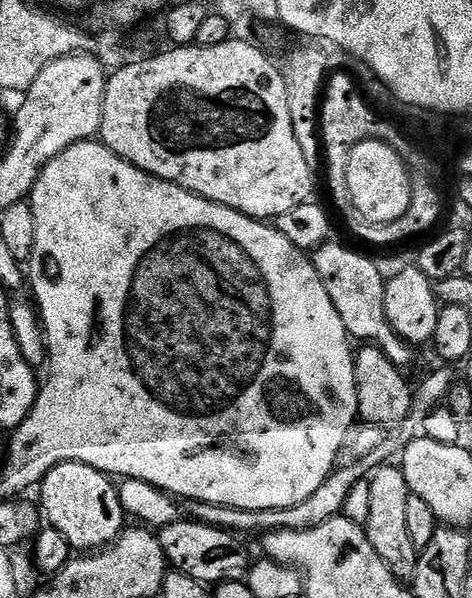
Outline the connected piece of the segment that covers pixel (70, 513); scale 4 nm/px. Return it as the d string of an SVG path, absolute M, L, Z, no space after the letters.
M55 463L38 485L39 491L38 507L45 516L48 514L47 526L62 533L77 552L92 553L116 542L126 525L117 484L85 463Z

